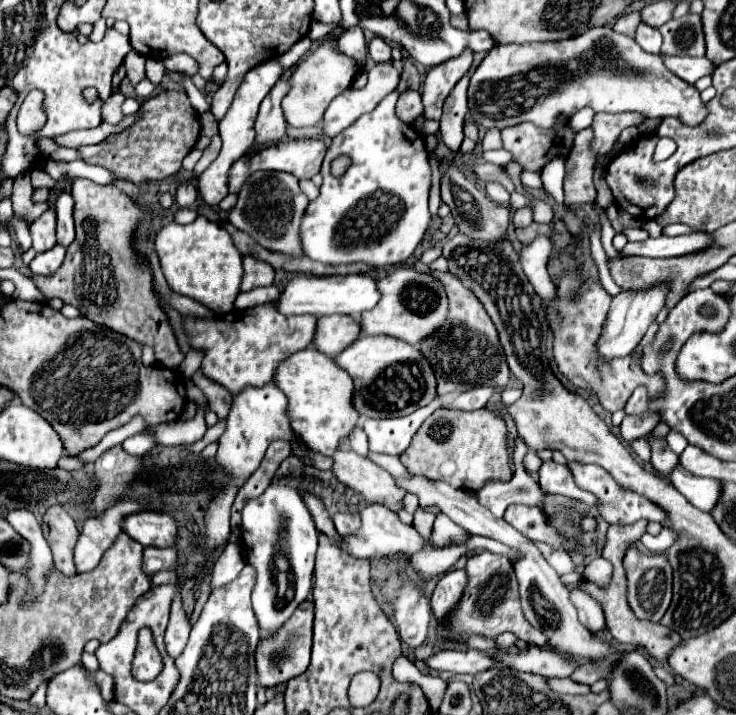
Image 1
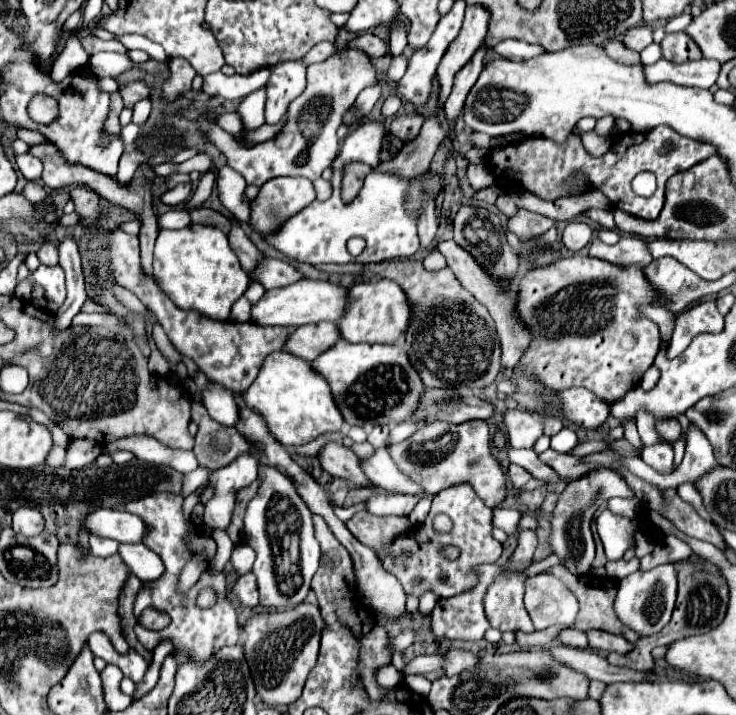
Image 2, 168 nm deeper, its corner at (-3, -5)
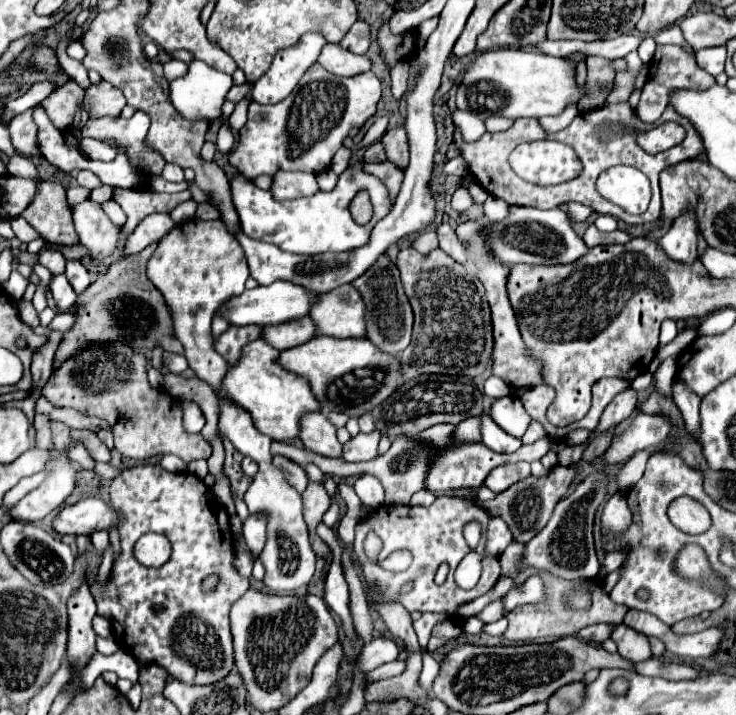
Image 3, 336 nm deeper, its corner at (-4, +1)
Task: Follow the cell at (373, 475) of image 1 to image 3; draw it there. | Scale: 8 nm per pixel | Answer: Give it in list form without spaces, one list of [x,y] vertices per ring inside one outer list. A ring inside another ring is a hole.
[[[313,410],[311,414],[307,412],[301,416],[299,440],[307,450],[329,458],[339,458],[343,450],[335,436],[335,426],[327,420],[327,416],[321,410]]]

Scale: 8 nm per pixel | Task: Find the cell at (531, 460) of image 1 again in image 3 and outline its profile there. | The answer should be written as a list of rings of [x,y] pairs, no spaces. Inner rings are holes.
[[[517,462],[517,464],[507,464],[507,466],[499,466],[495,470],[491,470],[489,478],[485,480],[485,484],[495,492],[503,492],[507,490],[511,484],[527,478],[531,474],[529,470],[529,464],[527,462]]]

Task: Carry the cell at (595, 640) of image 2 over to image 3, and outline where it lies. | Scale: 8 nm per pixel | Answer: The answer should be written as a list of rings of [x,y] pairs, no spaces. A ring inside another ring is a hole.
[[[619,624],[615,628],[615,632],[611,634],[611,638],[615,640],[619,654],[631,662],[643,662],[651,658],[651,648],[649,648],[649,640],[647,636],[631,630],[629,626]]]

